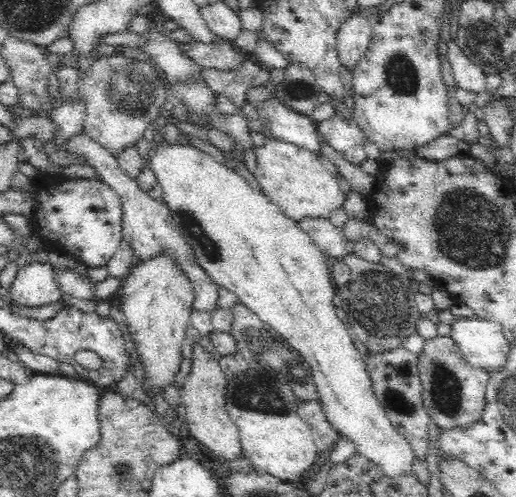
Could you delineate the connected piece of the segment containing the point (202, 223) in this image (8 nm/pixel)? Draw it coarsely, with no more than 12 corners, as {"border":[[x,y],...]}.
{"border":[[188,141],[144,162],[215,284],[312,370],[388,476],[409,442],[336,315],[332,260]]}

